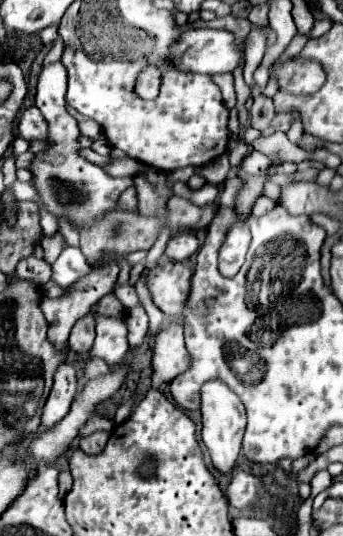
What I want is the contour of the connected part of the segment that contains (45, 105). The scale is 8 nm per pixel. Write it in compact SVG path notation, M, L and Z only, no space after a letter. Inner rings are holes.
M61 62L43 68L37 84L35 106L41 110L49 126L49 136L47 136L49 150L35 154L29 172L33 174L31 184L37 190L45 210L57 216L57 220L69 220L71 224L75 224L75 228L81 228L81 226L93 226L93 218L97 218L97 214L105 214L105 210L115 210L121 192L129 188L133 180L113 178L103 168L91 164L87 158L81 156L81 144L79 144L81 130L77 120L67 112L65 86L67 86L67 74Z

